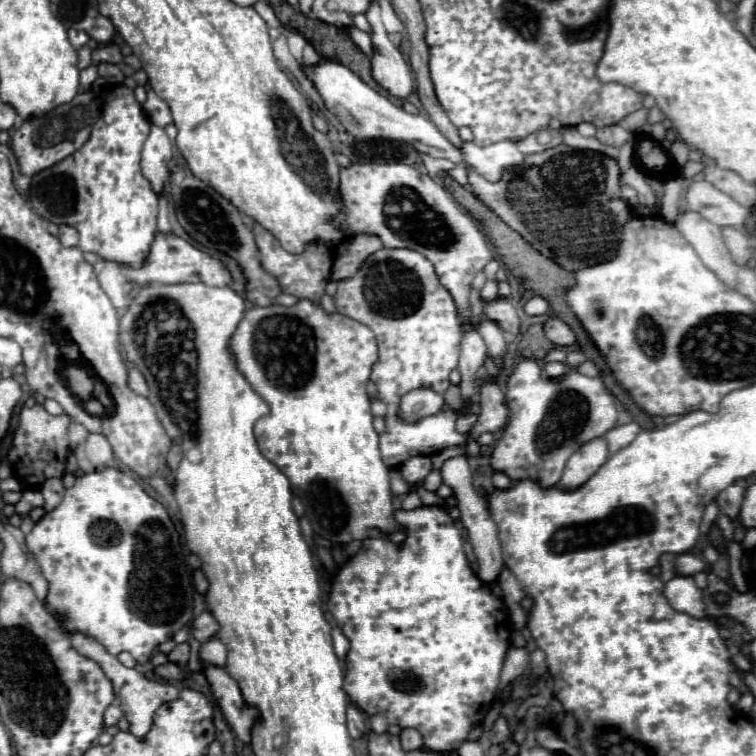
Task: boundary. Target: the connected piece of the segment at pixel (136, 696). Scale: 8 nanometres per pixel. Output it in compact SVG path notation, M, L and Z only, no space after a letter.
M68 631L68 637L70 637L70 643L76 651L80 651L80 655L96 661L102 671L106 673L106 677L112 681L112 687L114 687L114 693L116 693L116 699L124 711L124 717L128 719L130 723L130 733L134 733L136 737L144 737L150 727L152 727L152 717L156 713L156 709L172 699L178 697L178 687L174 687L172 683L162 683L162 681L156 681L156 679L148 679L144 677L142 673L138 673L136 669L128 669L124 667L114 655L110 655L106 651L104 645L100 645L96 639L92 639L90 635L82 633L82 631Z

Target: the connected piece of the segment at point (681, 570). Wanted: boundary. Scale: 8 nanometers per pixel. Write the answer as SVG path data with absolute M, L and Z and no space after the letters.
M682 553L676 557L676 575L696 575L704 571L704 561L690 555L690 553Z

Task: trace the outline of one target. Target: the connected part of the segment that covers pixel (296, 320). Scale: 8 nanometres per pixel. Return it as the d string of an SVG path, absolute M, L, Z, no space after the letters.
M300 299L292 307L270 305L248 309L232 335L232 355L236 355L240 373L270 407L270 413L254 425L260 453L288 475L292 493L304 503L312 529L334 543L390 537L392 543L402 545L406 531L394 519L390 469L380 457L378 433L372 427L370 399L366 393L372 365L378 359L374 333L346 315L328 315L322 307Z

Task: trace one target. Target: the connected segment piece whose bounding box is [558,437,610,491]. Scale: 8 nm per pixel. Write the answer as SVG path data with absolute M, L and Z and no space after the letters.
M602 437L584 443L584 447L580 447L576 451L576 455L572 455L572 459L568 459L558 487L564 487L564 491L572 491L572 489L584 485L606 463L608 455L610 455L608 443Z

